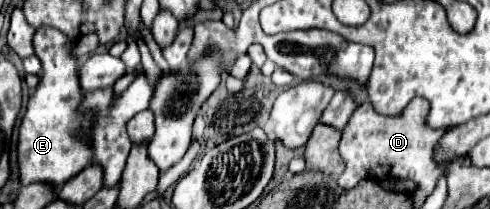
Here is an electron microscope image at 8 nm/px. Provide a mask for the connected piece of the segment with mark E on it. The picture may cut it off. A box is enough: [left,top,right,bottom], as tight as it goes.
[17,26,91,190]

